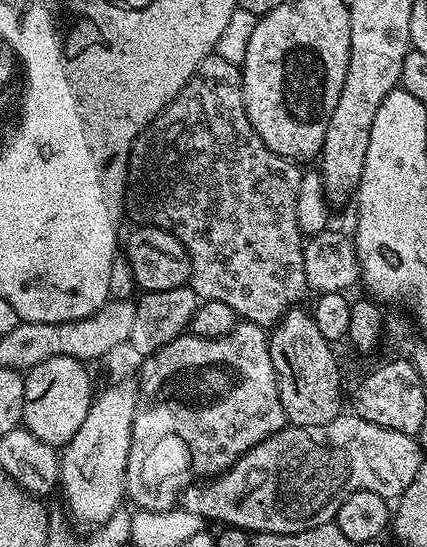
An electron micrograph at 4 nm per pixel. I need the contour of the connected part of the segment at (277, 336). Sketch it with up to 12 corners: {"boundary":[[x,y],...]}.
{"boundary":[[313,312],[268,333],[287,422],[332,423],[342,369]]}

